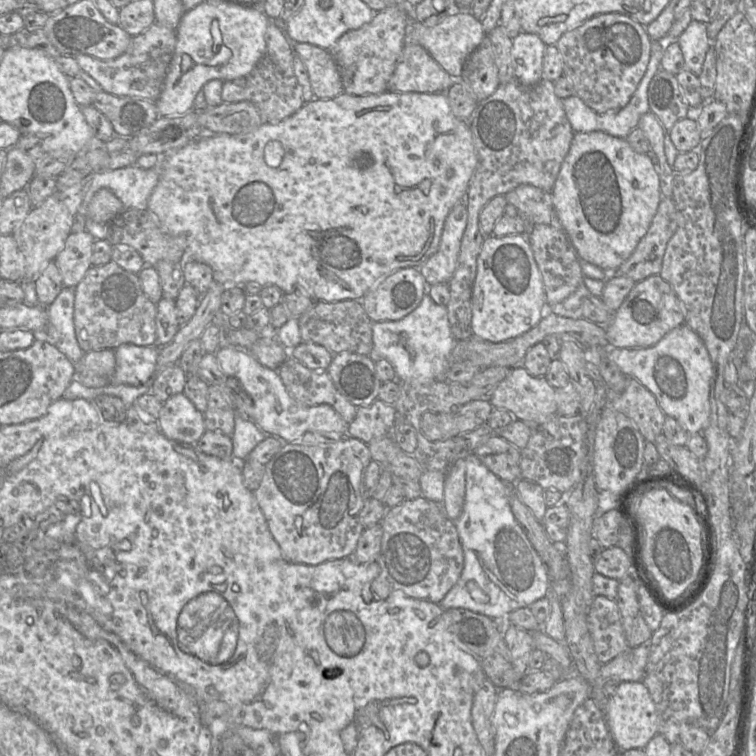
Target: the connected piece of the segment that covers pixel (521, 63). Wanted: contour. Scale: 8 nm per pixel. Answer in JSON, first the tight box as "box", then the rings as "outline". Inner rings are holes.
{"box":[513,32,546,86],"outline":[[[521,32],[513,39],[514,79],[526,86],[536,84],[542,79],[546,46],[536,34],[532,33]]]}

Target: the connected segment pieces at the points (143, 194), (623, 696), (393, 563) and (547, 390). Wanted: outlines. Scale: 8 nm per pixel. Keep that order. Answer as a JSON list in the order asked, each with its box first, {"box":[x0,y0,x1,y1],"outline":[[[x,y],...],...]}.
[{"box":[78,165,158,216],"outline":[[[133,165],[97,172],[86,184],[86,193],[78,213],[87,216],[87,207],[91,199],[102,188],[110,190],[122,202],[125,210],[145,210],[148,207],[148,199],[158,180],[158,166],[143,169]]]},{"box":[604,681,658,751],"outline":[[[642,681],[619,683],[616,692],[604,703],[604,716],[612,740],[619,751],[644,749],[648,742],[658,734],[658,714],[656,704],[652,700],[647,687]]]},{"box":[376,497,464,603],"outline":[[[424,497],[405,499],[387,509],[380,521],[383,535],[381,550],[376,559],[380,575],[406,595],[439,603],[457,583],[464,567],[464,552],[453,520],[439,504]]]},{"box":[488,366,557,424],"outline":[[[516,366],[488,396],[493,407],[505,409],[514,418],[529,424],[542,423],[557,413],[555,388],[544,376],[529,374],[523,366]]]}]

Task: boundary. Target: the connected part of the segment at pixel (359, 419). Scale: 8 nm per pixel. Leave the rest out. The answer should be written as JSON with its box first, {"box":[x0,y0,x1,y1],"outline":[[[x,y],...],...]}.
{"box":[346,399,396,443],"outline":[[[376,399],[369,405],[357,407],[356,415],[348,424],[346,432],[365,443],[389,436],[396,414],[393,405]]]}

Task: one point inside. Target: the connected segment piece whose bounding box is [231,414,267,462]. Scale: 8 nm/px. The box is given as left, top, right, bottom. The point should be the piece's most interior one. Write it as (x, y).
(247, 435)

